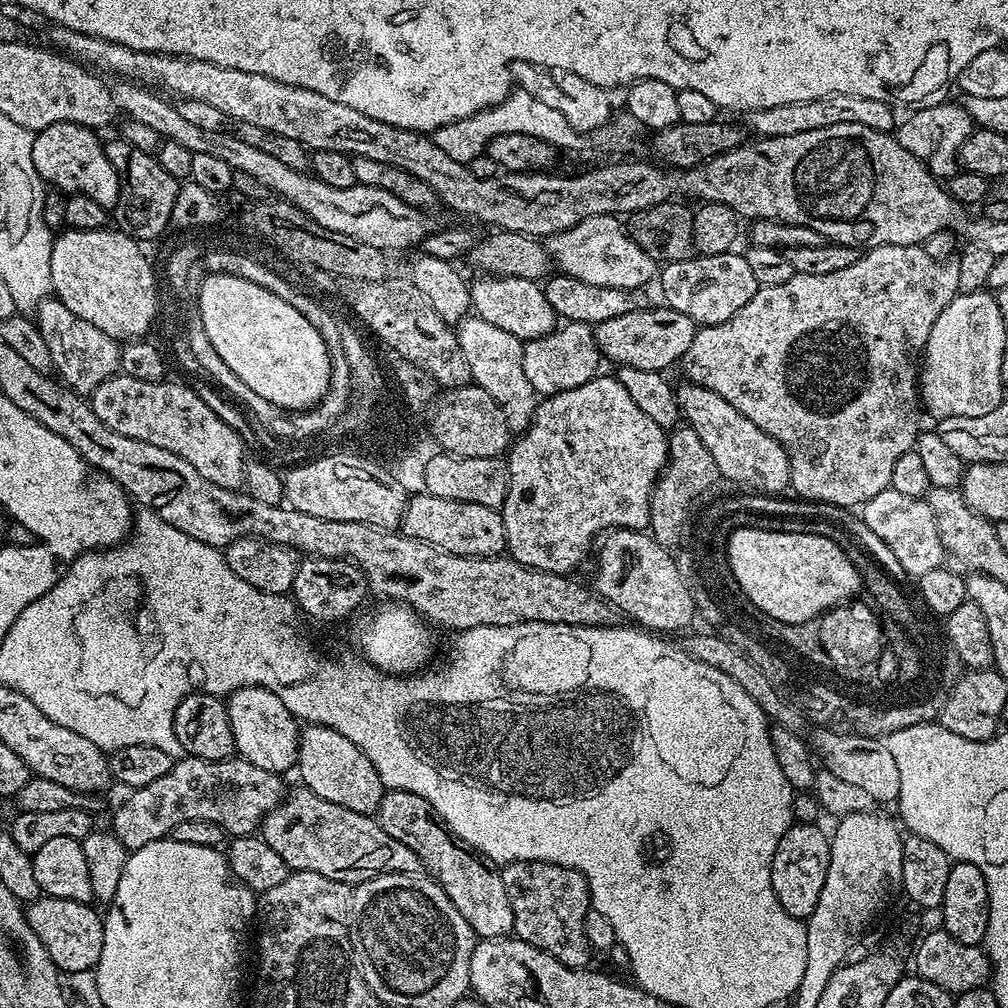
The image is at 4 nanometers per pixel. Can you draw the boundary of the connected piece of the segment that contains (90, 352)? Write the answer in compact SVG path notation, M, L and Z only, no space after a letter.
M45 300L34 319L42 338L46 338L46 350L50 350L55 375L72 391L91 394L102 382L120 372L120 344L112 340L110 334L102 334L98 326L86 322L86 318L78 318L74 310L66 310L61 300Z

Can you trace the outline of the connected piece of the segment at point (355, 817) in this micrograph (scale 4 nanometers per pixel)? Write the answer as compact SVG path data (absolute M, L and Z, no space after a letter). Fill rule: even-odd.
M297 786L289 791L259 826L258 835L264 839L266 846L271 846L278 855L286 861L286 866L294 872L313 872L322 874L322 878L334 878L334 882L351 884L353 886L373 880L384 872L421 871L422 865L418 854L410 850L410 846L402 846L395 838L390 838L386 830L382 830L379 819L358 814L354 810L346 810L346 806L338 806L334 802L326 802L326 798L318 798L309 788Z

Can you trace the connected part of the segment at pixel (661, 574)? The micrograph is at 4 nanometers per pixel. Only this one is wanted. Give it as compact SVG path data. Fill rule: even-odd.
M617 528L599 541L596 556L594 591L616 607L617 613L629 616L641 629L656 634L672 634L684 628L697 615L689 581L684 581L669 549L659 544L647 531Z

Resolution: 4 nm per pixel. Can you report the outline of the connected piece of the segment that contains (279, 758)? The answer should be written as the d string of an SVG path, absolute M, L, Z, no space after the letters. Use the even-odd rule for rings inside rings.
M240 688L227 697L226 703L239 759L254 762L254 766L277 774L297 767L302 728L290 710L286 710L286 702L282 702L278 694L265 688Z

